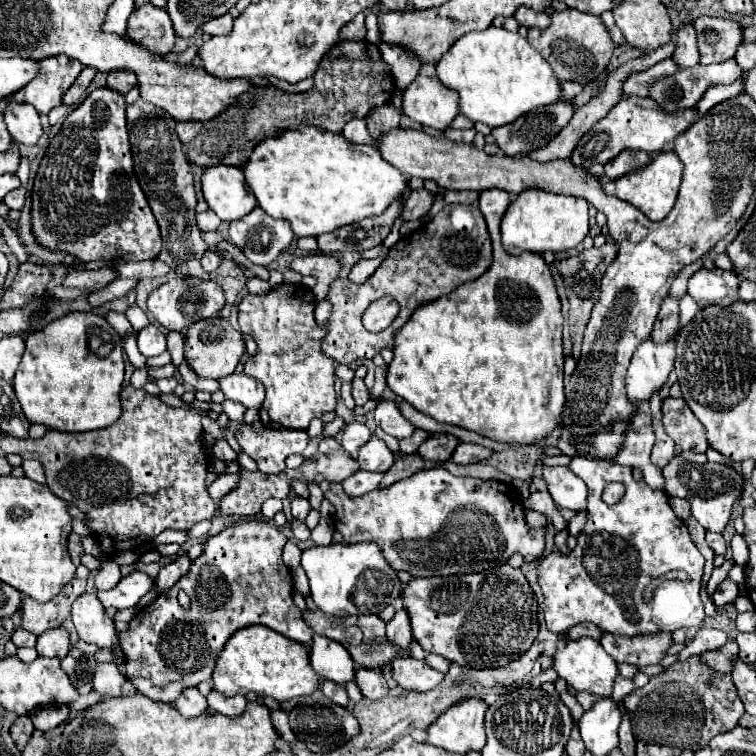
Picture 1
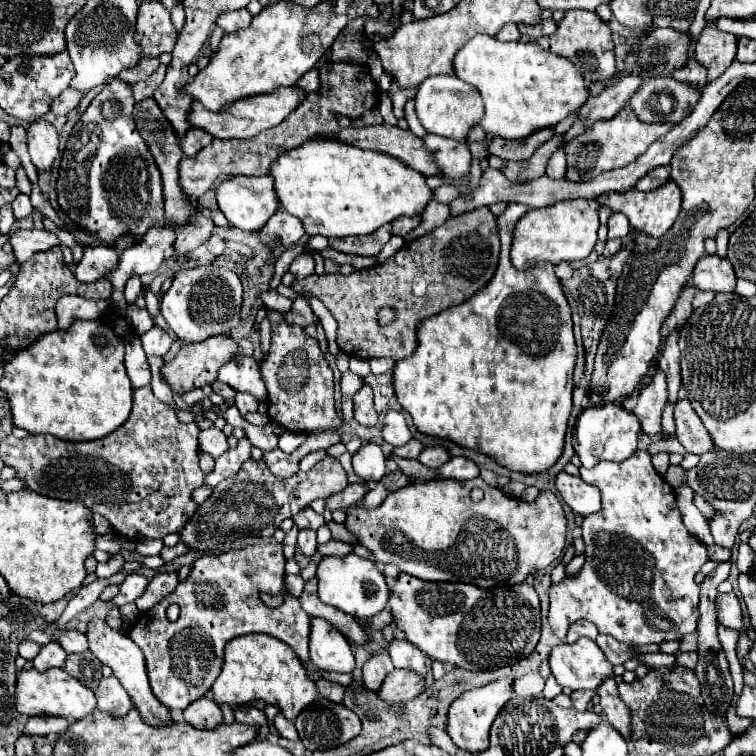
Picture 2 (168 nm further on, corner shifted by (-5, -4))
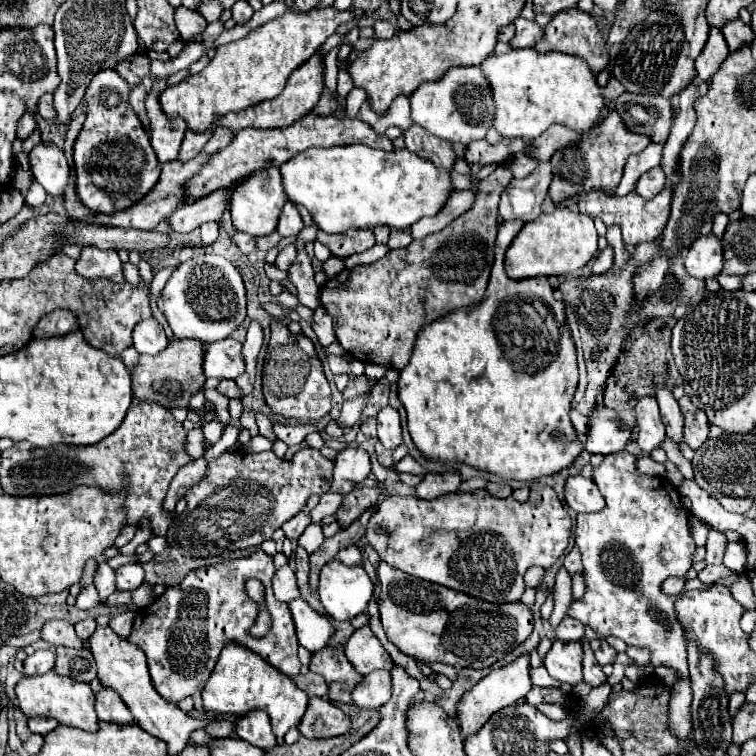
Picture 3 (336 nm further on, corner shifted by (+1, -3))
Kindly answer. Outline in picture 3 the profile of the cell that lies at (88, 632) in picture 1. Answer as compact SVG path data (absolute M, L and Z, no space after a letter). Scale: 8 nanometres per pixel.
M97 627L95 633L89 637L89 643L91 643L89 651L93 653L95 663L97 663L97 677L101 679L103 687L115 689L121 695L123 703L133 713L135 723L141 725L141 729L145 729L149 735L165 741L169 747L169 753L173 753L173 755L179 753L189 743L189 735L195 729L205 727L205 719L193 719L187 713L181 713L177 709L177 705L165 701L155 691L155 687L151 685L149 671L147 671L145 653L137 645L115 635L111 627Z

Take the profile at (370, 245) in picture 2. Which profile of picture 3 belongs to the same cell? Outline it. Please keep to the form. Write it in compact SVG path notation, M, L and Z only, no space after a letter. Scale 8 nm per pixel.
M317 231L317 241L327 245L333 255L345 259L353 253L367 251L369 247L375 245L373 231L347 231L341 235L329 235L325 231Z

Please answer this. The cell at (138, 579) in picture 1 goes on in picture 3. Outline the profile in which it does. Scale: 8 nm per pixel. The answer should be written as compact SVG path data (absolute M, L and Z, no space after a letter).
M139 563L135 565L123 565L115 569L117 575L117 589L137 589L143 583L143 569Z

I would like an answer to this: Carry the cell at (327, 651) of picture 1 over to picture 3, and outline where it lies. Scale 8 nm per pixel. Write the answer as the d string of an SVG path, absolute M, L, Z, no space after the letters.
M305 599L291 601L289 609L291 609L293 621L295 621L299 643L309 653L317 653L317 651L325 649L329 645L331 635L335 633L329 617L313 611L313 607L309 607L309 603L305 603Z

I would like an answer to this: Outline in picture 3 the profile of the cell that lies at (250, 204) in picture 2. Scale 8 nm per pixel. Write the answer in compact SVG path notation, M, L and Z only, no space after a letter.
M269 167L269 171L257 171L249 175L245 181L237 183L237 187L229 195L229 211L233 217L235 229L249 233L253 237L263 237L263 235L273 233L285 201L287 199L285 199L285 191L281 185L279 167Z

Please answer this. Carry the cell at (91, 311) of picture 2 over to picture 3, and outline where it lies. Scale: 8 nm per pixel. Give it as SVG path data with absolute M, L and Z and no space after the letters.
M57 309L39 321L39 325L33 331L33 337L45 339L45 337L55 337L55 335L67 335L75 329L77 329L77 317L71 311Z

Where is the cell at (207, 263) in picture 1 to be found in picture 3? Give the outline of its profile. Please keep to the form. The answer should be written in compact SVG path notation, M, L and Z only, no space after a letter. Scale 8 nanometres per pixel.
M205 223L201 225L201 241L203 245L213 245L219 233L219 225L217 223Z

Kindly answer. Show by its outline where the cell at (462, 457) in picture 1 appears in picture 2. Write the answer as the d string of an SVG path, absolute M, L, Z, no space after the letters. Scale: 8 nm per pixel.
M451 458L447 464L443 464L437 472L437 478L441 480L459 480L459 482L465 482L465 480L473 480L479 476L479 468L475 462L467 460L467 458Z

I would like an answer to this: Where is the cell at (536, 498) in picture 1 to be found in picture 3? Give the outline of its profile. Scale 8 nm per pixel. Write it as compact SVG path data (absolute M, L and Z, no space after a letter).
M561 567L555 575L555 609L553 609L553 615L549 617L549 623L551 627L557 627L561 623L561 619L565 617L567 613L567 607L569 603L573 601L573 595L571 595L571 575L567 573L565 567Z

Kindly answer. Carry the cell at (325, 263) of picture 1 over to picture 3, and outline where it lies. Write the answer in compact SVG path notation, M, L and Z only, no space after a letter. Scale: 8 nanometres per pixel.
M287 245L283 251L279 251L277 261L275 261L277 269L281 269L281 271L289 271L289 267L291 267L293 261L295 261L295 255L297 255L295 245Z

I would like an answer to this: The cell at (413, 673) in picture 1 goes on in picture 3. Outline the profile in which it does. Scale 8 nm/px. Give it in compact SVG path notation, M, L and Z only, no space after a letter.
M373 671L353 691L353 703L361 709L379 709L391 697L391 675L389 671Z

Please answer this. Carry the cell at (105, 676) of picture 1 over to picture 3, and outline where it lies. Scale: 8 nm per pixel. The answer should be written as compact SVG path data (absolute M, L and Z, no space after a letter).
M107 687L95 693L95 711L101 721L111 721L119 725L133 723L133 715L123 703L123 699L117 693L113 693L113 689L107 689Z

